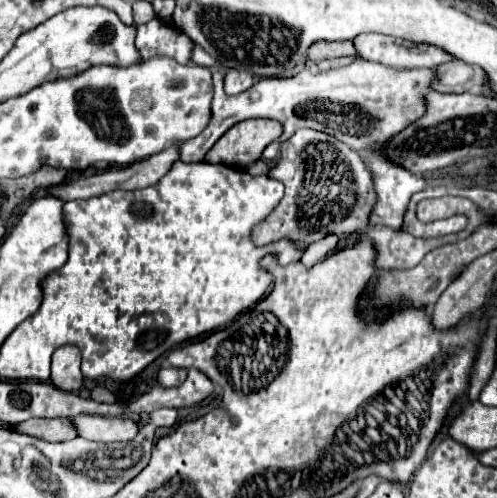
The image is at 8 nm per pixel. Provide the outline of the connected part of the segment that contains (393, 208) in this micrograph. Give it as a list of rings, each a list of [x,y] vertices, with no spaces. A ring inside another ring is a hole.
[[[364,33],[358,35],[354,39],[354,47],[358,51],[358,55],[362,59],[356,59],[352,65],[340,67],[340,69],[330,69],[330,71],[300,71],[294,77],[264,77],[258,83],[254,83],[248,91],[240,93],[240,95],[226,95],[223,89],[224,75],[220,71],[214,71],[214,99],[212,99],[212,119],[208,123],[208,127],[196,137],[196,139],[188,139],[184,143],[178,143],[178,151],[180,151],[180,159],[184,163],[196,163],[202,161],[204,155],[208,153],[208,149],[236,123],[250,119],[250,117],[268,117],[268,119],[276,119],[282,123],[286,137],[280,137],[280,141],[286,141],[292,137],[292,133],[300,127],[308,127],[308,129],[316,129],[316,131],[324,131],[336,139],[340,139],[342,143],[350,145],[360,157],[374,179],[374,189],[376,189],[376,205],[372,209],[370,215],[370,225],[386,225],[386,227],[394,227],[400,229],[402,227],[402,215],[408,207],[410,197],[416,191],[426,189],[430,183],[424,175],[414,175],[412,171],[408,171],[406,167],[400,167],[396,163],[392,163],[386,157],[386,147],[388,147],[388,139],[392,139],[392,135],[398,135],[404,127],[412,125],[414,119],[424,117],[426,111],[426,93],[432,89],[432,83],[436,81],[436,73],[430,69],[436,69],[444,63],[454,61],[452,55],[448,55],[448,51],[440,51],[440,47],[432,47],[432,45],[418,45],[412,41],[404,41],[404,39],[396,39],[396,37],[388,37],[388,35],[380,35],[380,33]]]

